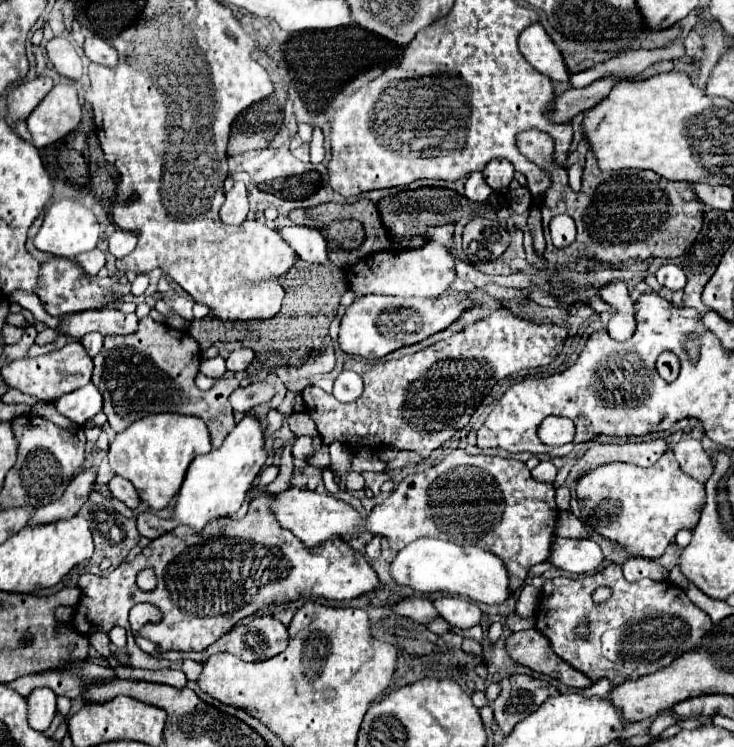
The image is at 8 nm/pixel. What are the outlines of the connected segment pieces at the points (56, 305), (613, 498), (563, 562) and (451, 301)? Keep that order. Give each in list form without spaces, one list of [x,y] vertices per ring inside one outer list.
[[[54,259],[48,261],[40,267],[40,275],[38,275],[38,287],[36,287],[36,295],[40,297],[44,309],[54,315],[68,315],[68,313],[76,313],[76,311],[86,311],[86,309],[100,309],[104,303],[108,303],[116,291],[112,289],[100,289],[96,283],[92,283],[82,269],[72,261],[72,259]]]
[[[666,451],[654,463],[654,467],[648,467],[648,469],[630,465],[630,463],[620,463],[620,461],[610,465],[600,465],[598,469],[592,469],[590,473],[578,479],[576,493],[578,493],[578,501],[580,501],[580,509],[586,525],[590,525],[598,535],[606,537],[608,541],[620,545],[628,555],[644,557],[644,559],[662,557],[666,547],[674,541],[680,529],[694,529],[700,521],[700,511],[706,503],[704,483],[684,473],[672,451]]]
[[[556,537],[548,561],[564,571],[584,575],[596,571],[602,565],[604,557],[602,557],[602,549],[592,539],[574,541],[574,539]]]
[[[458,293],[436,299],[426,297],[386,297],[386,295],[364,295],[358,297],[344,313],[340,323],[338,343],[348,355],[358,355],[364,359],[380,359],[388,353],[418,343],[456,321],[462,311],[470,305],[474,293]]]

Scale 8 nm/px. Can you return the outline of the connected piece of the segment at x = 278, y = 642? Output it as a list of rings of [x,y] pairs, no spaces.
[[[258,617],[230,631],[230,653],[244,661],[262,661],[288,647],[288,631],[274,617]]]

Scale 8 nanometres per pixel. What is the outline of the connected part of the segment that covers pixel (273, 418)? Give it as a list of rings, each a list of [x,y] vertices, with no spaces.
[[[270,409],[270,411],[268,411],[268,415],[266,415],[266,419],[268,425],[266,430],[264,431],[264,437],[268,438],[276,431],[276,429],[280,428],[280,425],[282,425],[282,421],[284,421],[284,417],[282,417],[282,415],[278,413],[278,411]]]

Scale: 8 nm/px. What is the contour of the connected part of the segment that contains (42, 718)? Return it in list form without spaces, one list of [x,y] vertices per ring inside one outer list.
[[[36,687],[26,697],[28,701],[28,723],[36,731],[46,731],[56,715],[56,693],[48,687]]]

